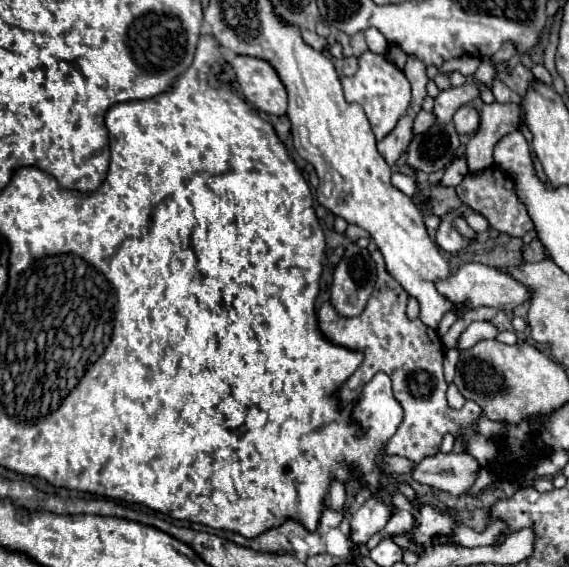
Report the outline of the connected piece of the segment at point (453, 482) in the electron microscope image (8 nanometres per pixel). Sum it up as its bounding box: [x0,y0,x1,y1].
[413,453,479,495]

